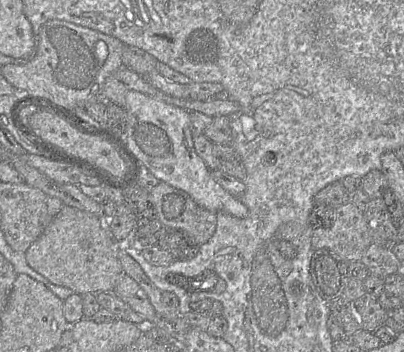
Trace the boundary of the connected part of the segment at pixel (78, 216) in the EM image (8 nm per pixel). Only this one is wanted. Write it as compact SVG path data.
M64 206L34 241L26 253L27 263L51 283L71 289L74 293L112 292L121 274L124 273L119 261L120 245L110 235L104 217L97 217L79 209Z

